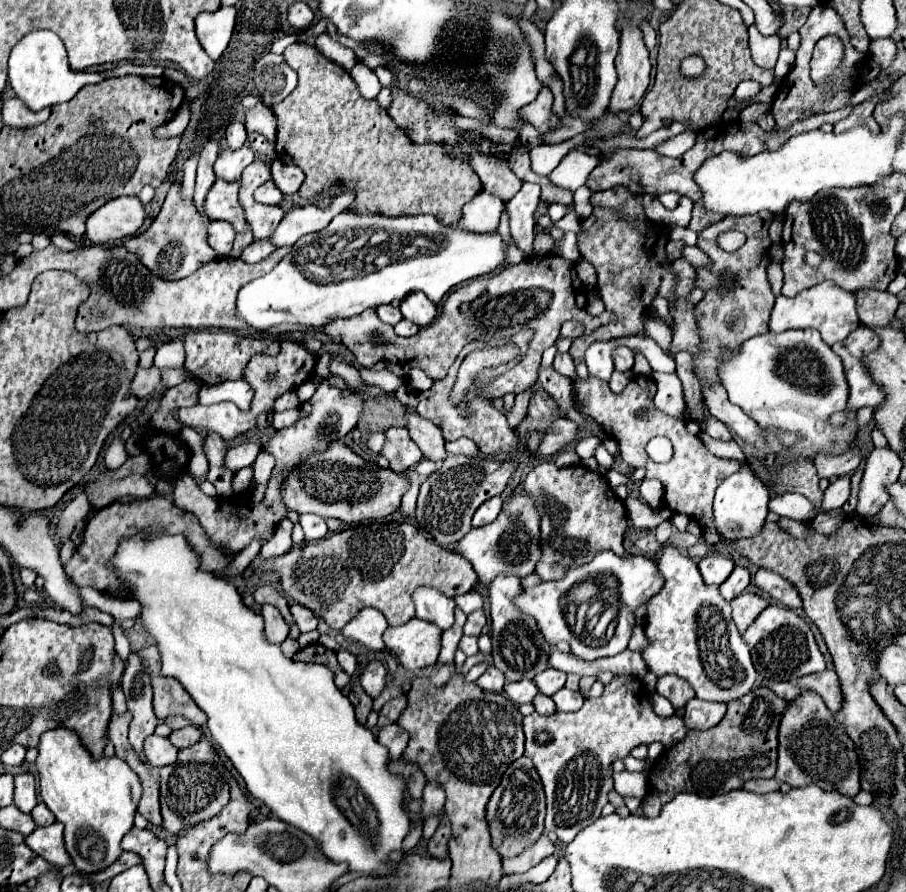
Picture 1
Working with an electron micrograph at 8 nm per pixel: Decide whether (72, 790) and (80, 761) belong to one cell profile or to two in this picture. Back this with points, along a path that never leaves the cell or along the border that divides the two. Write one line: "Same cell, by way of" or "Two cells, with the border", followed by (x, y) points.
Same cell, by way of (74, 776)

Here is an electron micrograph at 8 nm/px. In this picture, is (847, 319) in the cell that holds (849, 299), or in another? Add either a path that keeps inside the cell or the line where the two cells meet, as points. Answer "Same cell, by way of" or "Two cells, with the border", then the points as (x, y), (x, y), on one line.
Same cell, by way of (850, 309)

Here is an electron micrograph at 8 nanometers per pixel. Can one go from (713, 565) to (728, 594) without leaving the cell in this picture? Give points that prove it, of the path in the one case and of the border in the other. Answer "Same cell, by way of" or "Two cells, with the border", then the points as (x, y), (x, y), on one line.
Two cells, with the border (720, 585), (723, 582), (725, 582), (727, 578), (729, 578), (731, 572), (733, 572), (733, 570), (736, 567)

